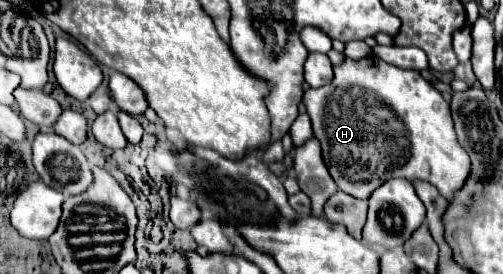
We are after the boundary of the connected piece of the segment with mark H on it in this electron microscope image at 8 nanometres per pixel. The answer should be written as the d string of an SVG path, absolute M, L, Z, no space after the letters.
M373 54L357 62L345 58L333 72L331 84L305 90L303 104L339 190L367 200L385 180L399 176L429 182L451 200L469 174L469 156L457 142L449 104L441 92L419 72L385 64Z

